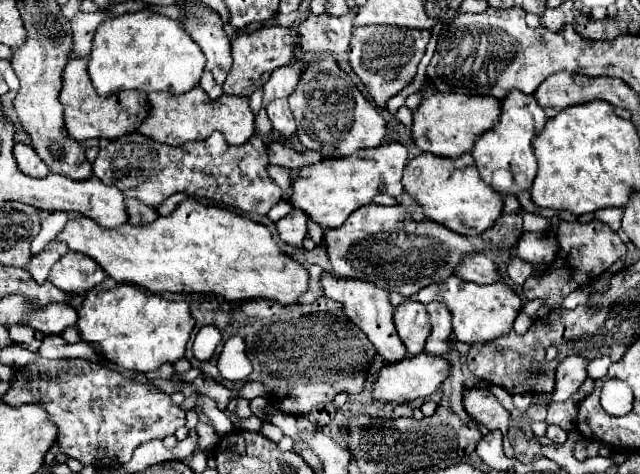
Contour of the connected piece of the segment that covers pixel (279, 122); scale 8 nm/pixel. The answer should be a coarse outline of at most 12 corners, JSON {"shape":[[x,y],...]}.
{"shape":[[272,100],[266,106],[274,130],[290,140],[296,132],[288,100]]}

